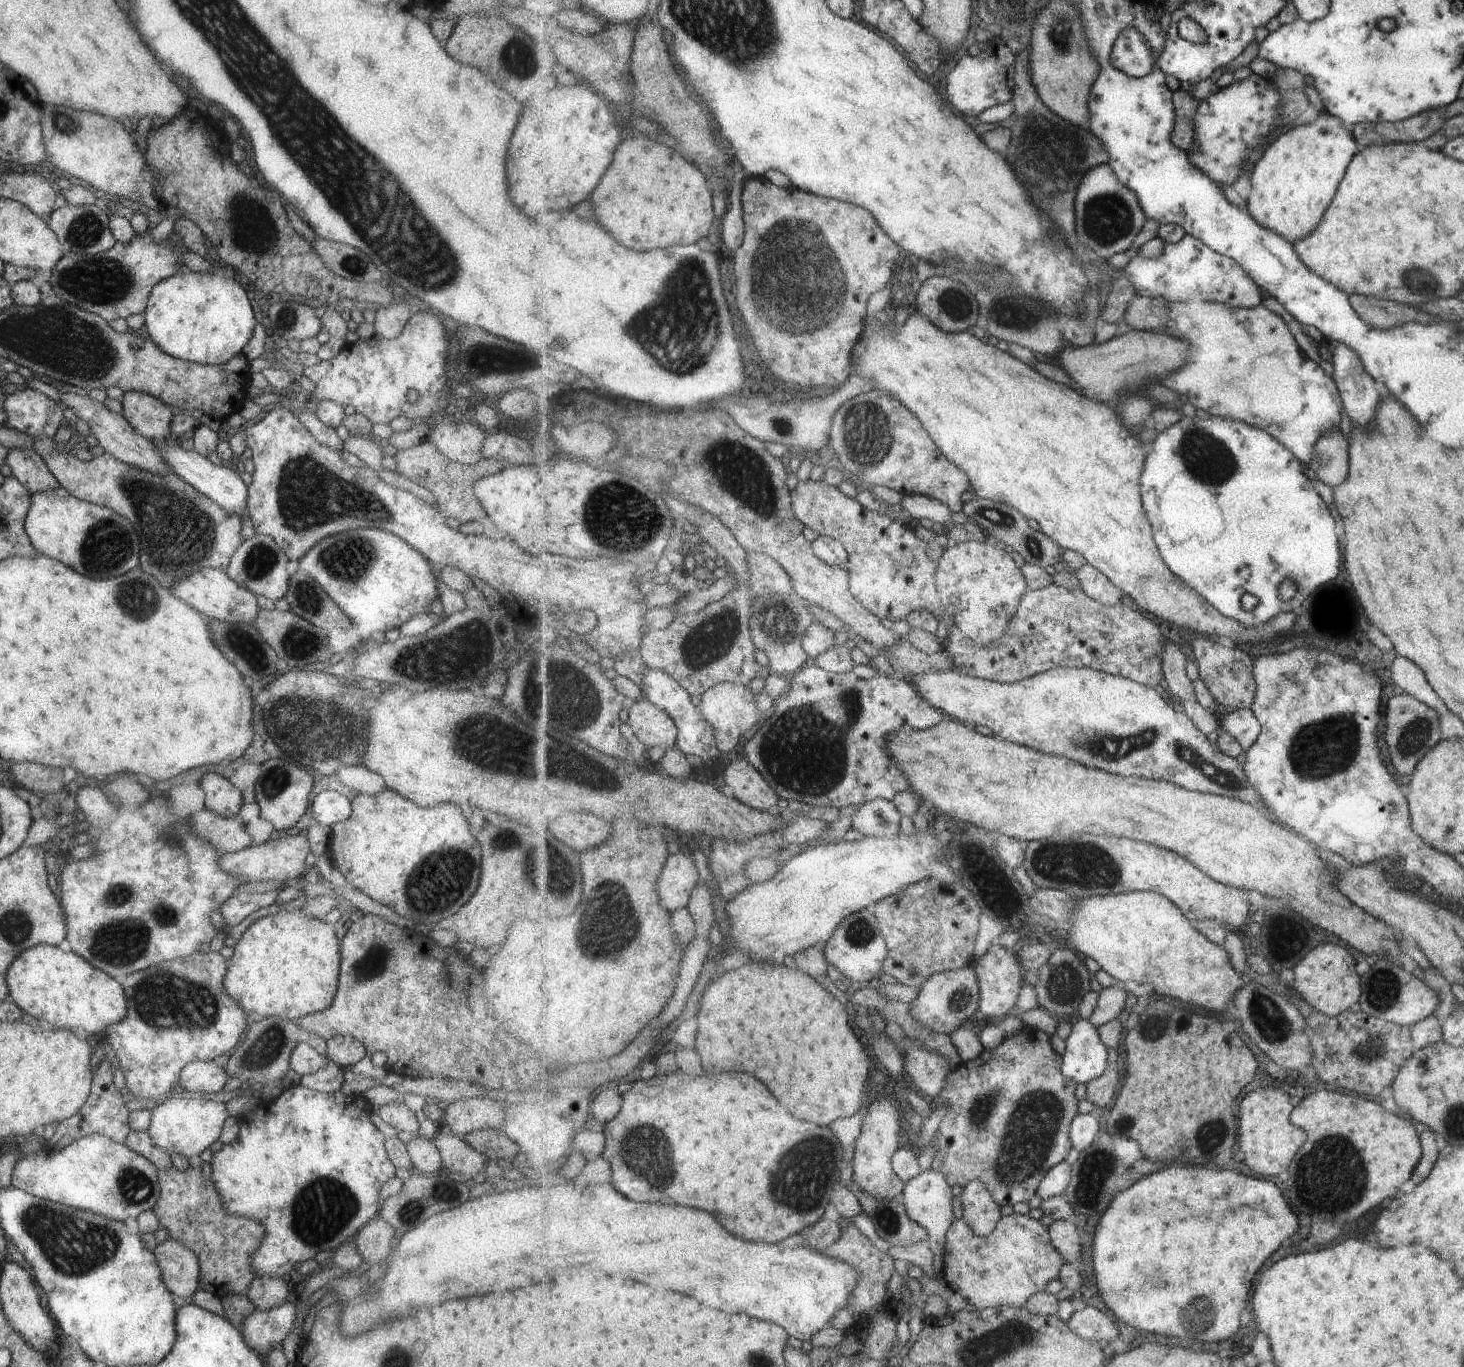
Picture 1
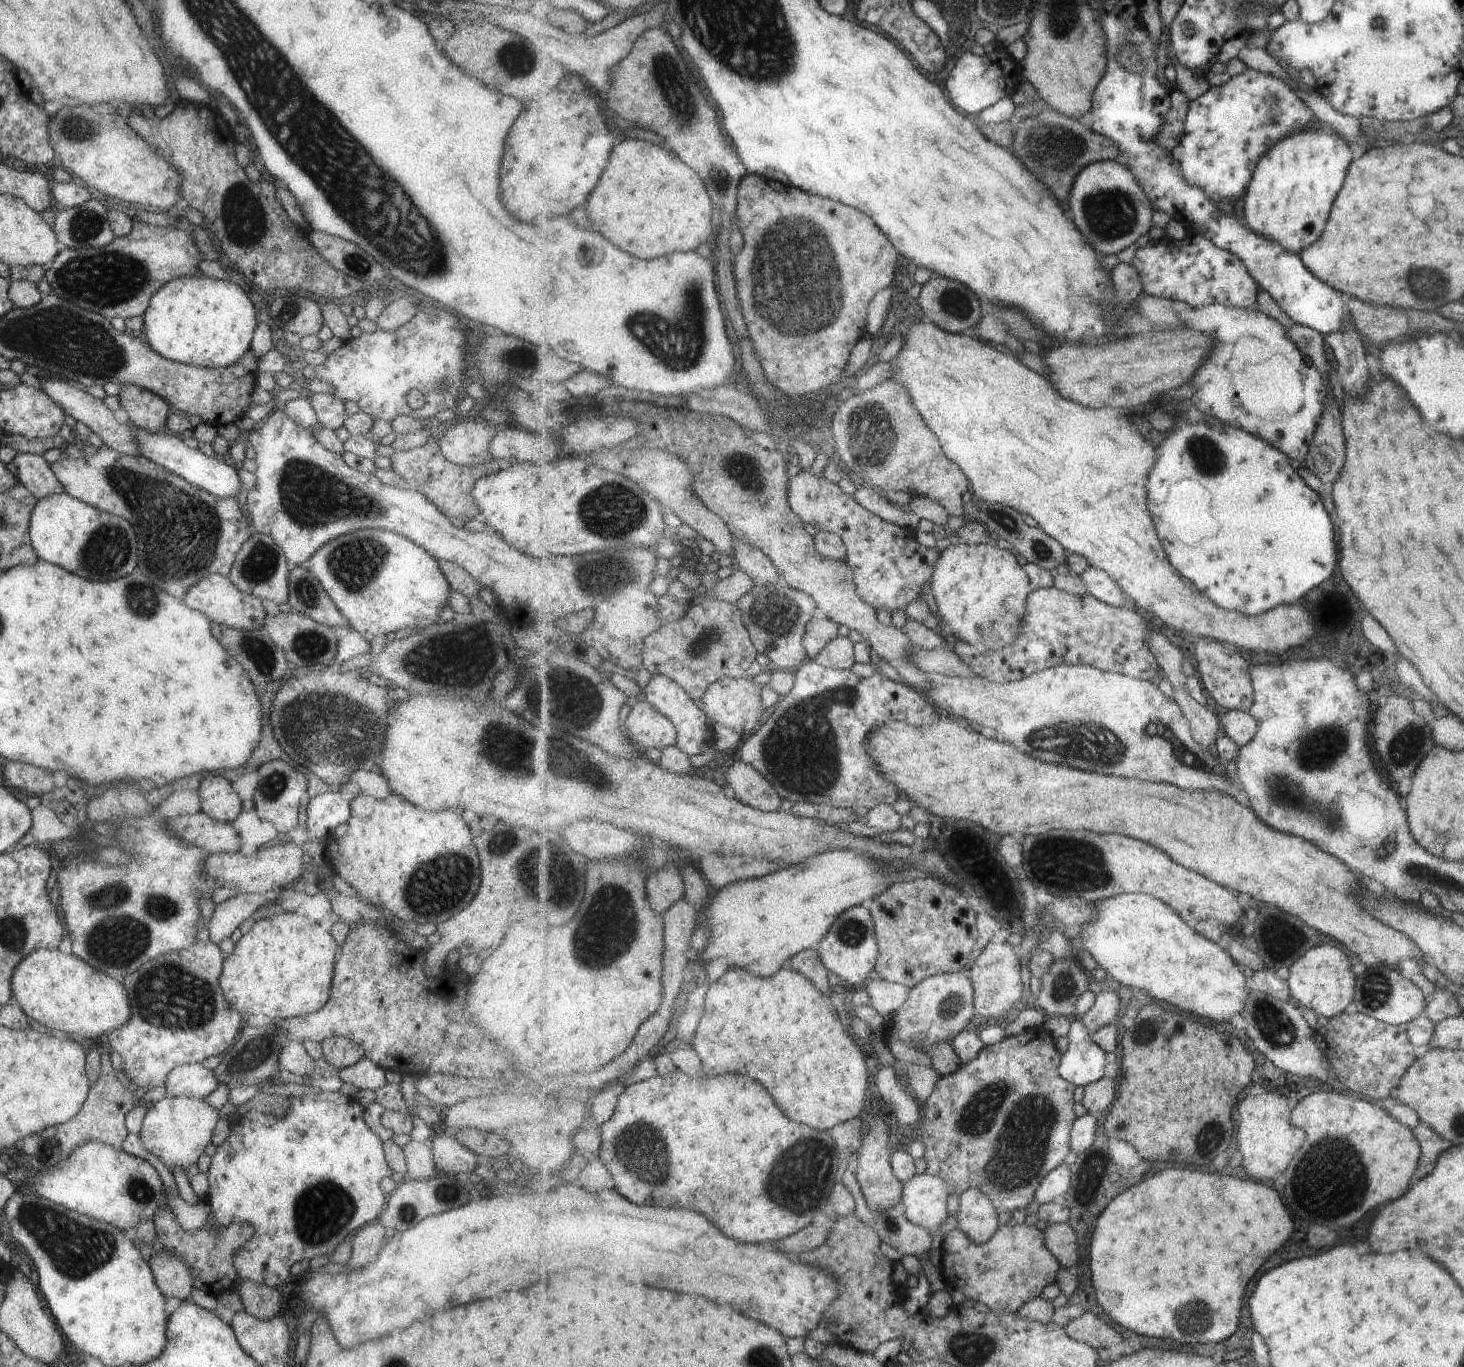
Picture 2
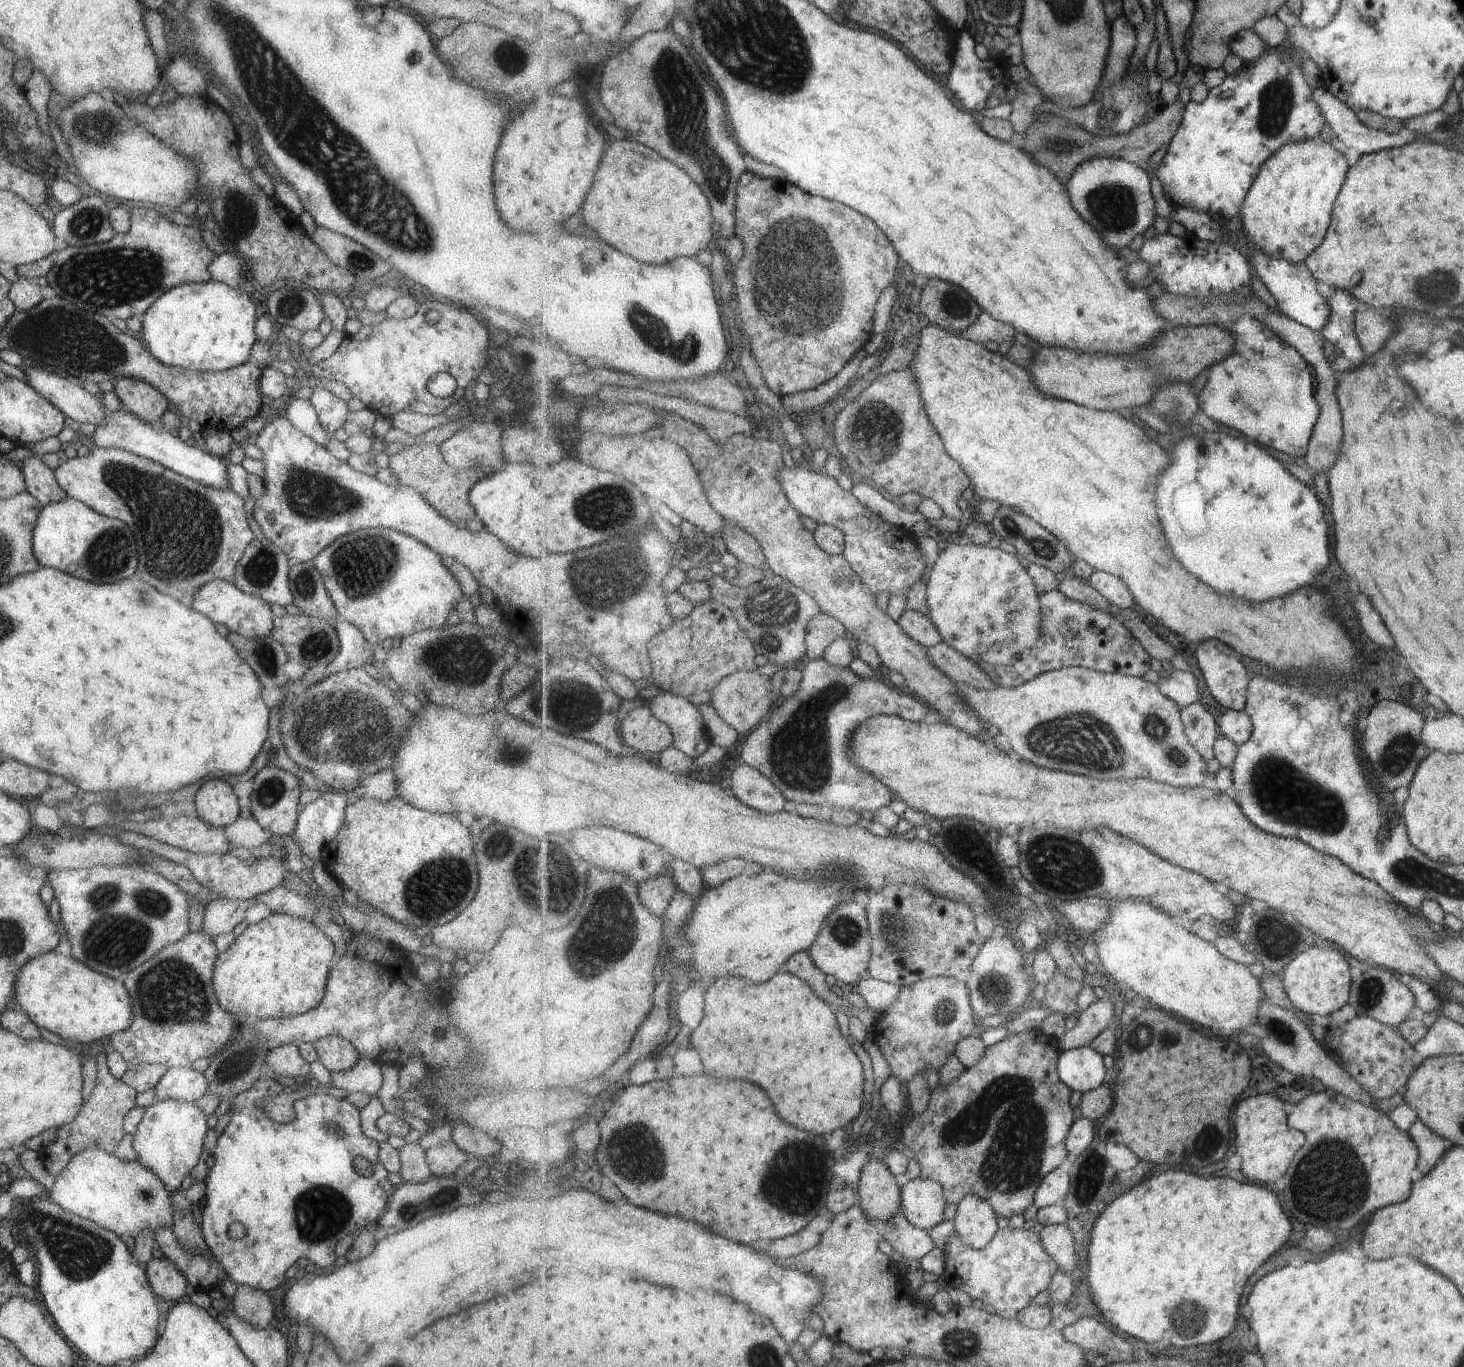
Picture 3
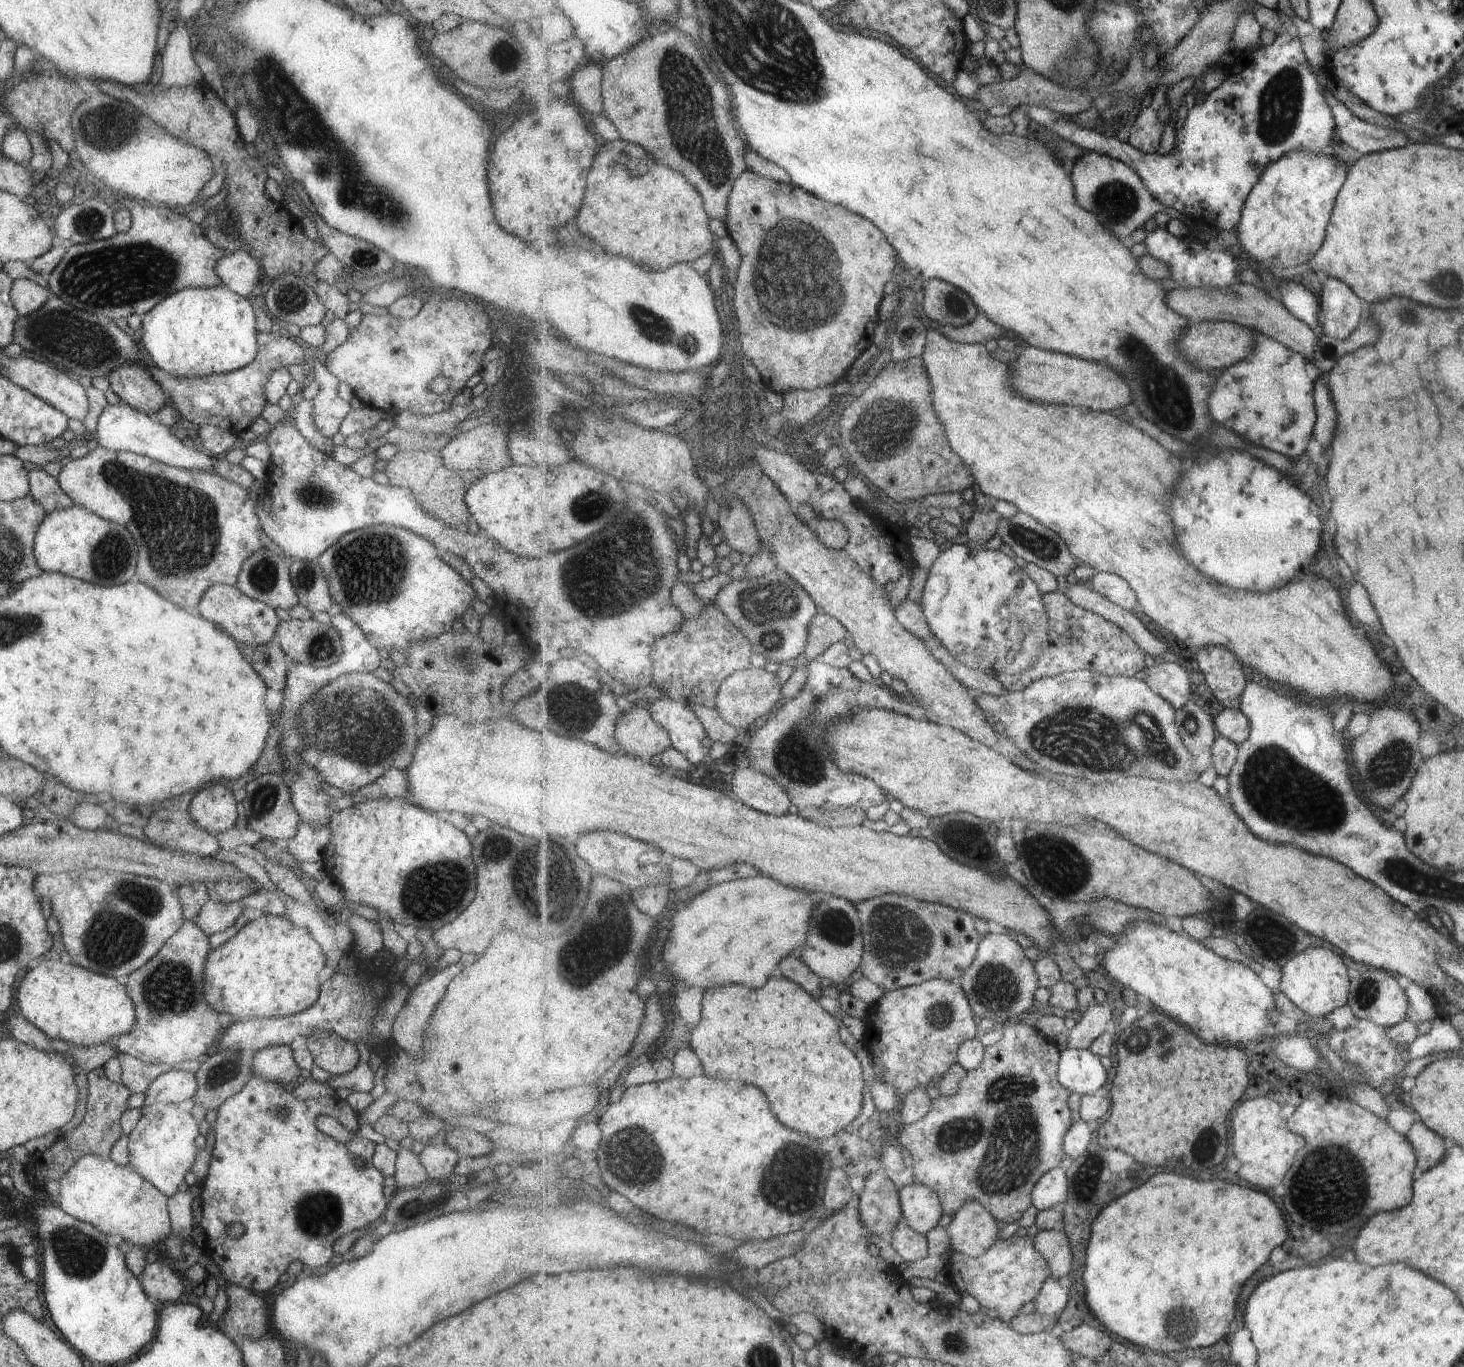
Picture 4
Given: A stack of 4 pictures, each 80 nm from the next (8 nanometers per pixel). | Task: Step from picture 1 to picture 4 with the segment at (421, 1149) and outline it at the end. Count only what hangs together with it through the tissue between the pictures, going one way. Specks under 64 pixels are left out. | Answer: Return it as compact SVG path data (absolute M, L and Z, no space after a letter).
M400 1148L396 1152L395 1190L401 1188L417 1188L428 1182L425 1168L421 1166L418 1155L412 1153L411 1148Z

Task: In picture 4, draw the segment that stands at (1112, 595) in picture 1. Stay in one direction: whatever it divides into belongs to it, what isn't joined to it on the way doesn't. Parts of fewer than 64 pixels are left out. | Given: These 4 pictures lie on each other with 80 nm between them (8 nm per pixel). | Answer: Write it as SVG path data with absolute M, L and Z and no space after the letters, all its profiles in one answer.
M1098 572L1091 583L1092 588L1102 596L1109 598L1114 604L1133 612L1134 614L1144 613L1144 608L1136 596L1136 592L1129 585L1127 580L1121 576Z

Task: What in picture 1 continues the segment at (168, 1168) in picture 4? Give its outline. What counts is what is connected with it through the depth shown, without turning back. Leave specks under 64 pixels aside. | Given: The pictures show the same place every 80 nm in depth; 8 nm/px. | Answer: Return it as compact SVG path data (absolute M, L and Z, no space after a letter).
M176 1094L167 1097L161 1104L151 1110L150 1119L145 1132L151 1142L162 1148L171 1156L172 1153L182 1155L186 1159L201 1154L221 1132L221 1125L228 1116L221 1102L201 1100L199 1098L180 1098Z

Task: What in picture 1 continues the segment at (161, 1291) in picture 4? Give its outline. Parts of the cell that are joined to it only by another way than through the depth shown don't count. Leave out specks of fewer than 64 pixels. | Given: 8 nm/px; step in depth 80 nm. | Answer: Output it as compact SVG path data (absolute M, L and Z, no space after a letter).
M166 1239L153 1252L165 1288L177 1298L188 1299L198 1288L198 1260L179 1241Z

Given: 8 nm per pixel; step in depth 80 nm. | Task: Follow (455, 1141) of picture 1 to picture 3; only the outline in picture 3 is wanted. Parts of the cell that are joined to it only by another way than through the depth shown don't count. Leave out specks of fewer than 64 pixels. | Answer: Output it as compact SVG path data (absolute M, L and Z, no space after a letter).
M453 1141L430 1147L425 1151L424 1159L429 1167L431 1176L451 1176L457 1167L471 1160L472 1155L457 1148Z

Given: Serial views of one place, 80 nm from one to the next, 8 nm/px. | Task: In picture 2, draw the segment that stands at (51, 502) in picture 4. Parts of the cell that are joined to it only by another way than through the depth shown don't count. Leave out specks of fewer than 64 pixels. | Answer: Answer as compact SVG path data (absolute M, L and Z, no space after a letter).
M17 452L12 462L16 468L16 479L19 484L36 499L64 492L63 486L41 455Z

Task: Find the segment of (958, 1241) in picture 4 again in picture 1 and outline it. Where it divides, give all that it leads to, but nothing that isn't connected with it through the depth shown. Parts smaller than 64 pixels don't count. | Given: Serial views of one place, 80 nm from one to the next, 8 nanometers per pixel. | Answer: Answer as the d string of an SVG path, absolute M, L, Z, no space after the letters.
M971 1181L962 1190L964 1218L974 1233L988 1237L995 1232L1001 1218L1001 1205L981 1181Z

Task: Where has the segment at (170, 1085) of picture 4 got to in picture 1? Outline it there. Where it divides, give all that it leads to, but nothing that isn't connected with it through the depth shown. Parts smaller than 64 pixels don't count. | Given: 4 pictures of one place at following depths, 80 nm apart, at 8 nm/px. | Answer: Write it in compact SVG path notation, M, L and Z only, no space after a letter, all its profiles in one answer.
M191 1061L178 1070L179 1086L187 1092L197 1091L199 1094L211 1094L221 1090L228 1074L223 1067L214 1061Z

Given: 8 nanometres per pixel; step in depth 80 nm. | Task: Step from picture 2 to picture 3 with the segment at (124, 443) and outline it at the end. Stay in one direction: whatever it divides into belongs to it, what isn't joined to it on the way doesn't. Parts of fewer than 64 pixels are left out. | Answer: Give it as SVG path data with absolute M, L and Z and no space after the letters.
M27 367L24 371L24 383L27 383L40 397L48 400L53 406L56 406L67 418L76 420L79 423L89 423L96 426L101 422L101 419L107 414L104 406L99 404L93 395L85 391L75 381L67 379L66 375L59 375L54 372L49 372L42 367Z

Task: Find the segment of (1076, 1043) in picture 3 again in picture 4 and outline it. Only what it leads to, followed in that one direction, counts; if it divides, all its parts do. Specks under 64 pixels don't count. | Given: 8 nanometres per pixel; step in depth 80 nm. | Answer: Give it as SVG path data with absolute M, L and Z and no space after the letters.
M1090 1005L1082 1015L1078 1015L1076 1025L1069 1030L1067 1048L1089 1049L1111 1028L1111 1011L1107 1005Z

